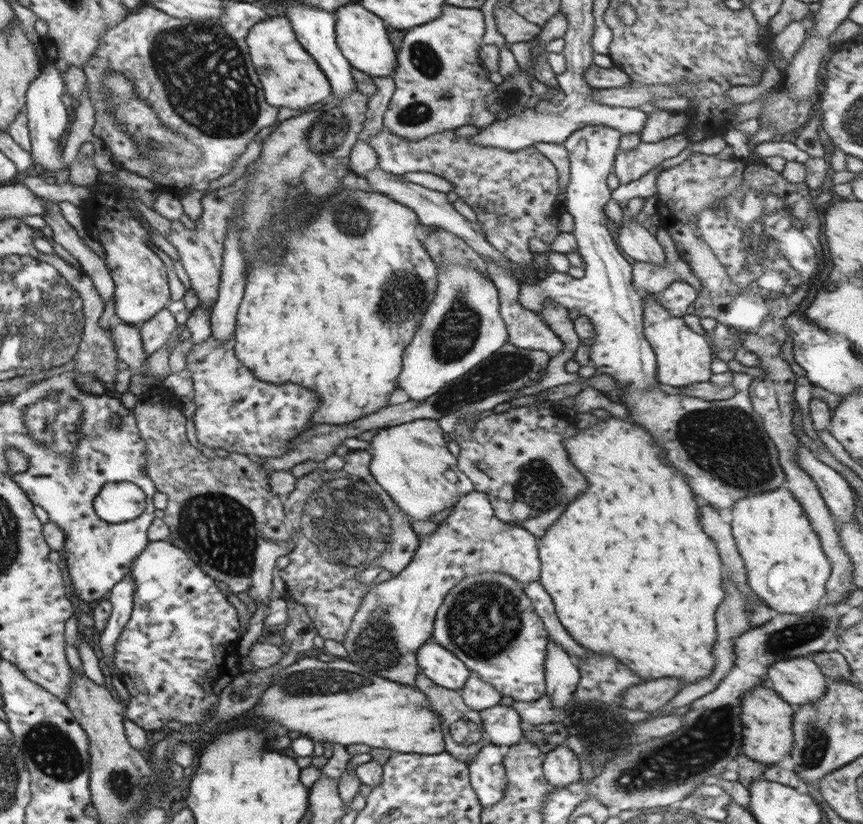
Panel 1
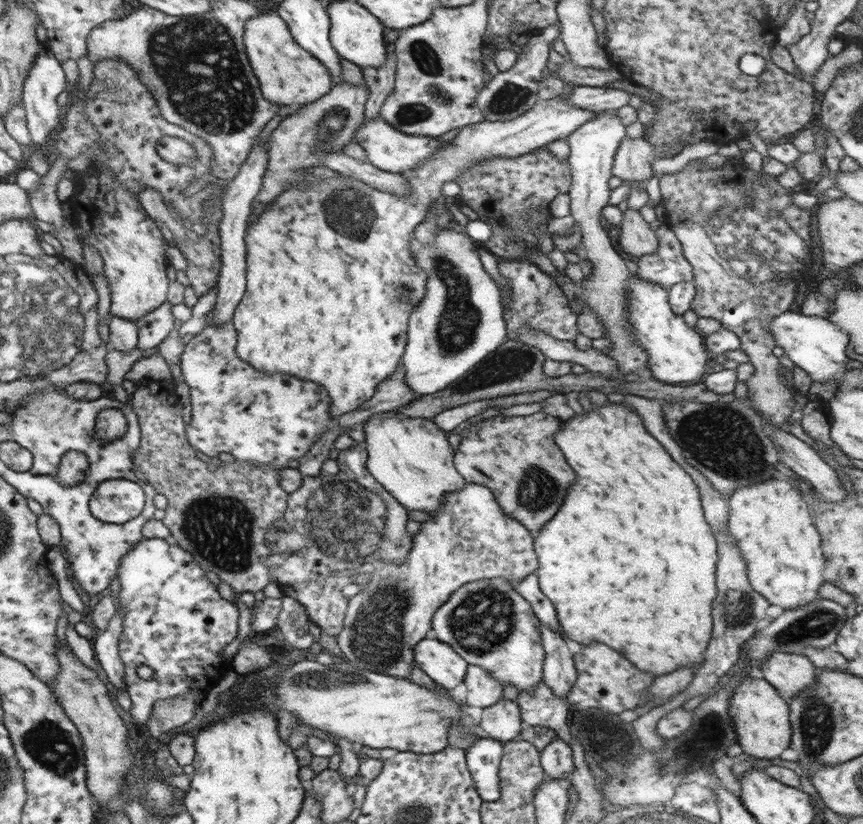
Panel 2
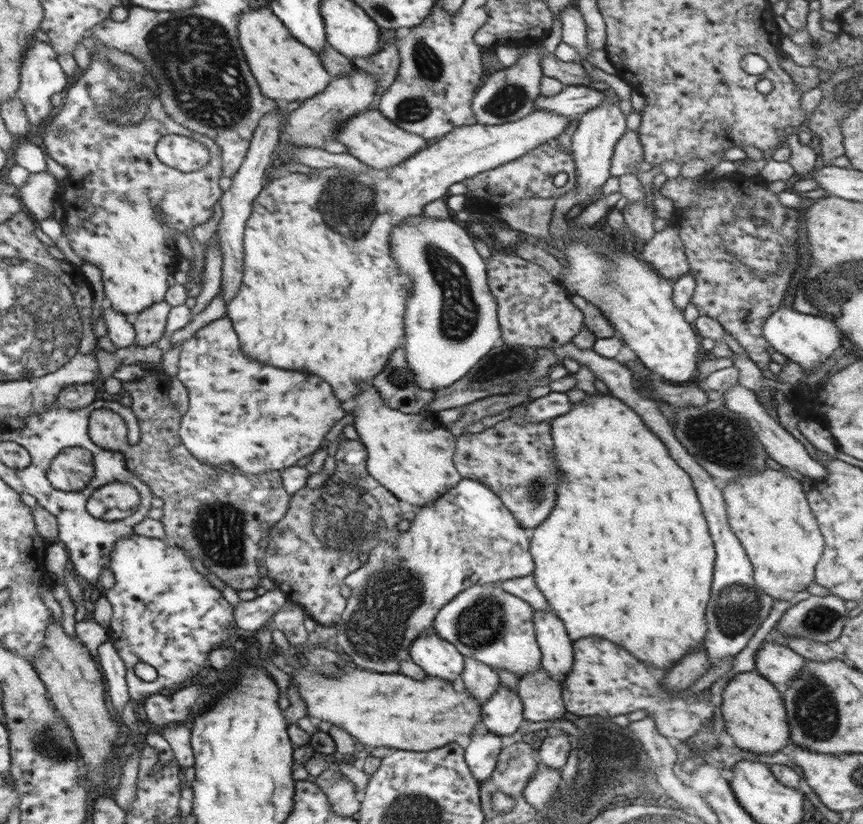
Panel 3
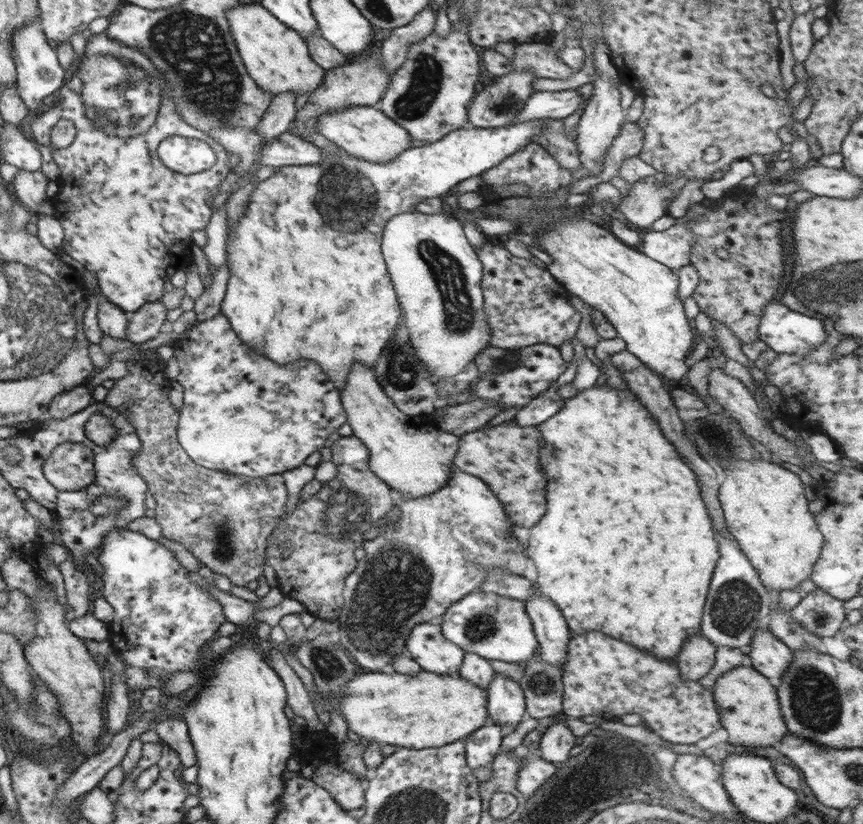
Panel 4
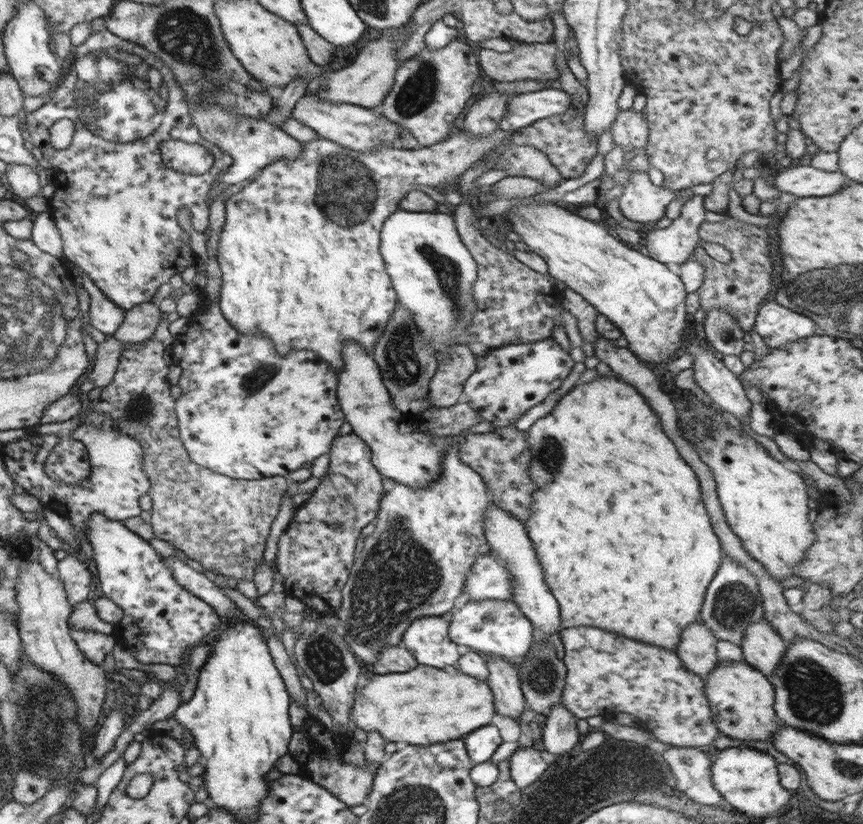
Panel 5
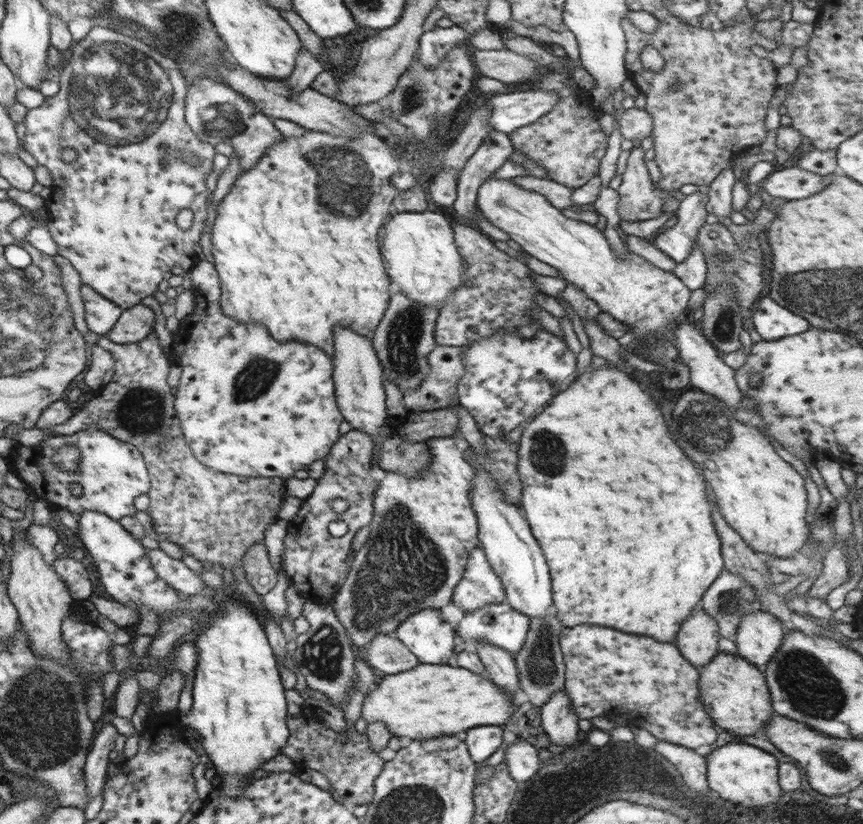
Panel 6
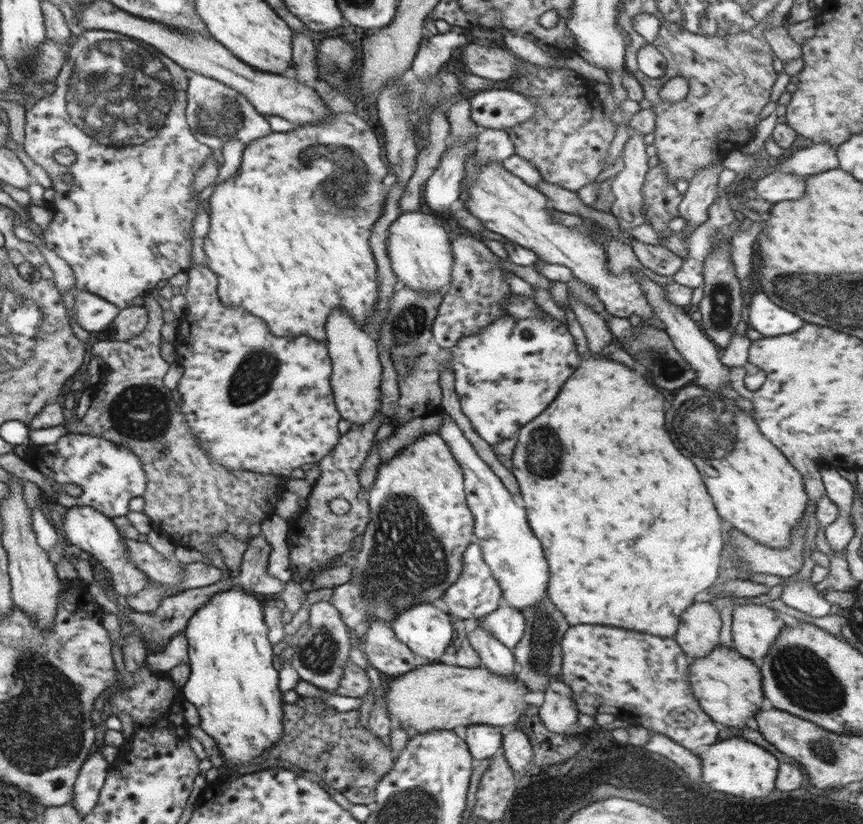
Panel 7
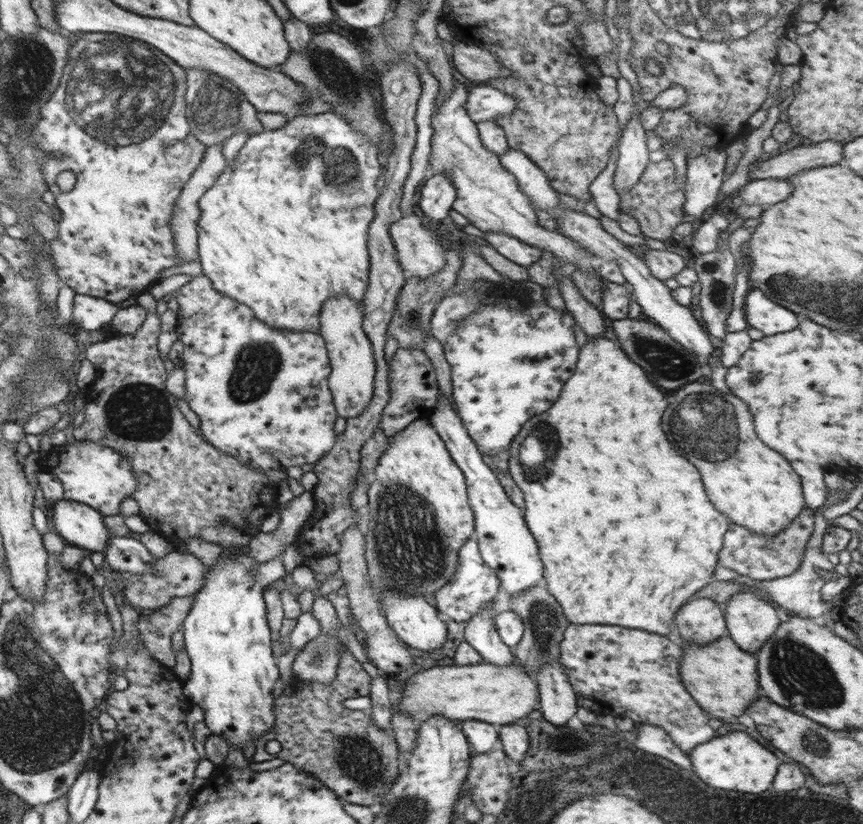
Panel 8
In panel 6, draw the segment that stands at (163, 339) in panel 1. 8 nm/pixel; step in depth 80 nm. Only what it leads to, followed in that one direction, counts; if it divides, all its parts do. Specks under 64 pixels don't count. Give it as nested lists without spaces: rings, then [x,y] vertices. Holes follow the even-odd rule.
[[[140,303],[123,309],[108,338],[116,344],[135,343],[150,335],[154,324],[153,311]]]

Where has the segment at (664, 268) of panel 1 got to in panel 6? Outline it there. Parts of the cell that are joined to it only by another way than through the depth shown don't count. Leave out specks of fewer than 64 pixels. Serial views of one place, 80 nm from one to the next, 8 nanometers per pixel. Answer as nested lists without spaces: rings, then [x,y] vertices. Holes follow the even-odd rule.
[[[707,190],[694,192],[682,197],[676,212],[678,222],[667,231],[655,234],[652,244],[671,256],[677,264],[686,260],[693,249],[699,230],[706,225],[706,203],[709,201]]]

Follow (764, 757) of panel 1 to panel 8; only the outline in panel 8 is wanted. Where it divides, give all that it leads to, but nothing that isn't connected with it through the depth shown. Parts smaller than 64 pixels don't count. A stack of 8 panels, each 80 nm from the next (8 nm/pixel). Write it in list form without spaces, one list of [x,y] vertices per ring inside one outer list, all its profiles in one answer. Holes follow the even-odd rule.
[[[727,634],[705,645],[684,646],[683,644],[682,647],[684,658],[680,660],[679,670],[682,684],[692,695],[692,698],[710,716],[722,720],[722,722],[732,722],[732,720],[746,712],[751,702],[760,698],[762,693],[760,692],[757,673],[757,658],[744,652]]]

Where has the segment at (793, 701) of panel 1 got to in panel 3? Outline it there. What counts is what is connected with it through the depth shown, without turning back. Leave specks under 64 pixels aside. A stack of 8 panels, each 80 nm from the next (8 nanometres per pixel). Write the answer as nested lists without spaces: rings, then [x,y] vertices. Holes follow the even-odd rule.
[[[770,641],[762,643],[756,654],[756,671],[767,678],[783,694],[787,686],[800,674],[806,659],[780,643]]]

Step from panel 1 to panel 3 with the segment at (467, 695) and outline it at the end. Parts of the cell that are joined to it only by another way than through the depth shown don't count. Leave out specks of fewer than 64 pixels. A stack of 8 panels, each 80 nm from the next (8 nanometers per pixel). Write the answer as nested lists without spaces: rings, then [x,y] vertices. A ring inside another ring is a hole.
[[[465,658],[464,670],[461,674],[465,688],[484,704],[500,686],[500,677],[490,666],[478,662],[474,658]]]

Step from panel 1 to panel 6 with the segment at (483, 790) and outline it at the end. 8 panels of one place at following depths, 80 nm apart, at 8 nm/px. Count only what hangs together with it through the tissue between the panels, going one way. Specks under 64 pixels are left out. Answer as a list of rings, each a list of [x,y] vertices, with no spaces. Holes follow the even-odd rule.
[[[480,725],[466,731],[464,742],[475,763],[481,764],[505,745],[502,741],[502,732],[499,725]]]

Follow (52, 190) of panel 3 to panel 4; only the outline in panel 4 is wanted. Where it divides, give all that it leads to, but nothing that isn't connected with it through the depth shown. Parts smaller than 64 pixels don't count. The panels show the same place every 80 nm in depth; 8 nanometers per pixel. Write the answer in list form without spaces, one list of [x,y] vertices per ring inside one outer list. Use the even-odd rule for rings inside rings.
[[[19,169],[16,178],[13,178],[11,189],[34,216],[40,216],[40,204],[44,200],[50,200],[46,194],[49,182],[42,171],[30,172]]]

